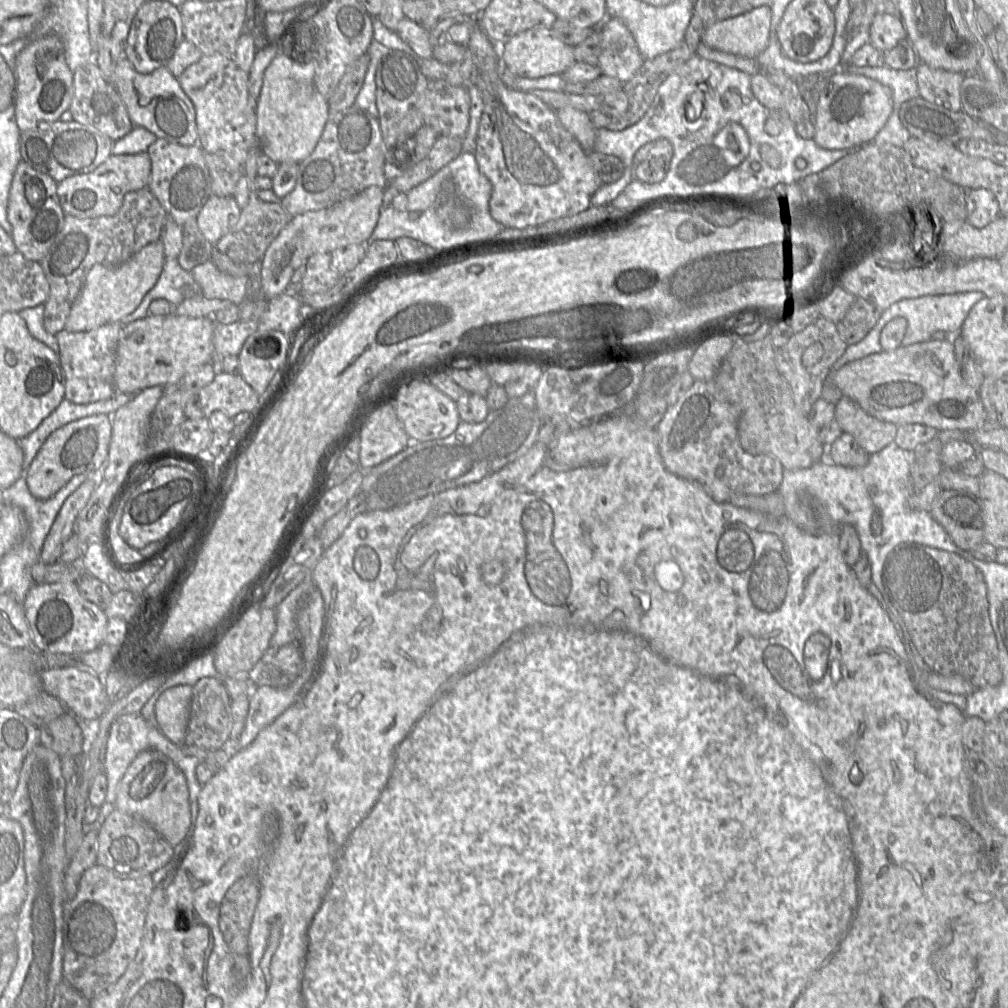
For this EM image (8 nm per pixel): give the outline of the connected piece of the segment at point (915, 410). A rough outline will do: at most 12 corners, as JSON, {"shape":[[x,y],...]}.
{"shape":[[949,339],[883,350],[831,379],[896,425],[987,422]]}

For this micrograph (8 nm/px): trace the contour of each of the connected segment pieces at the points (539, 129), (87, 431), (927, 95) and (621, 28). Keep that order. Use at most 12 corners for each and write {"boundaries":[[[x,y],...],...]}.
{"boundaries":[[[479,23],[475,158],[504,228],[576,215],[603,184],[556,111],[498,75]],[[112,415],[72,421],[47,437],[26,471],[49,499],[100,469]],[[915,68],[922,98],[952,111],[962,109],[964,74]],[[616,17],[599,28],[603,75],[629,81],[645,61]]]}

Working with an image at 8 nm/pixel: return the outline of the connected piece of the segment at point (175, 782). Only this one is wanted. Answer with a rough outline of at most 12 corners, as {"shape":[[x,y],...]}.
{"shape":[[140,752],[114,806],[172,847],[191,823],[186,778],[168,756]]}

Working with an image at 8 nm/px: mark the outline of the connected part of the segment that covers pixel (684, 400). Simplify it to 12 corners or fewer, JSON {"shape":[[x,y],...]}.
{"shape":[[695,380],[656,427],[666,469],[718,503],[776,491],[784,468],[746,452],[740,410]]}

